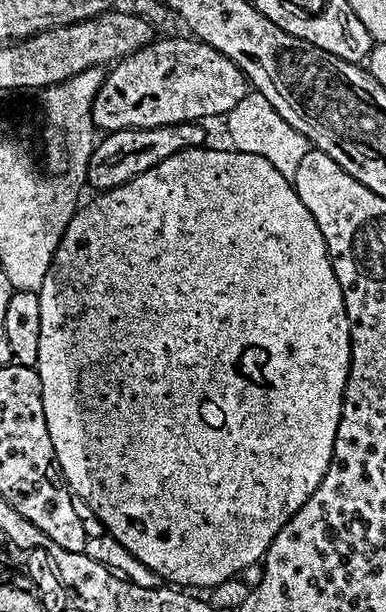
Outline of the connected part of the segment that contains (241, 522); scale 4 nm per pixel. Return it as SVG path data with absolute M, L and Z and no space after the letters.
M227 148L227 150L208 149L179 150L174 156L162 160L162 164L134 176L126 184L97 193L93 202L86 203L87 201L85 201L70 220L70 224L54 252L50 272L46 272L46 280L42 280L42 288L38 291L41 304L41 336L38 343L38 358L34 368L38 372L42 384L42 408L46 412L46 428L50 428L50 444L54 444L56 463L60 465L60 473L63 474L65 483L73 495L81 503L84 501L96 513L97 520L104 525L101 527L107 533L113 534L134 557L142 560L142 564L146 564L146 568L154 571L161 580L180 588L192 588L190 586L213 588L228 579L235 579L240 574L239 570L244 570L247 566L254 565L255 562L257 565L270 548L274 536L278 536L280 529L296 515L298 508L302 508L302 504L306 504L306 500L326 476L328 465L332 459L332 449L344 403L348 369L352 363L352 337L350 336L352 325L348 323L346 316L344 293L338 284L338 276L334 276L326 240L322 236L318 224L314 224L314 216L310 216L306 204L302 204L295 185L282 176L277 168L274 168L270 161L262 156L250 155L233 148Z

